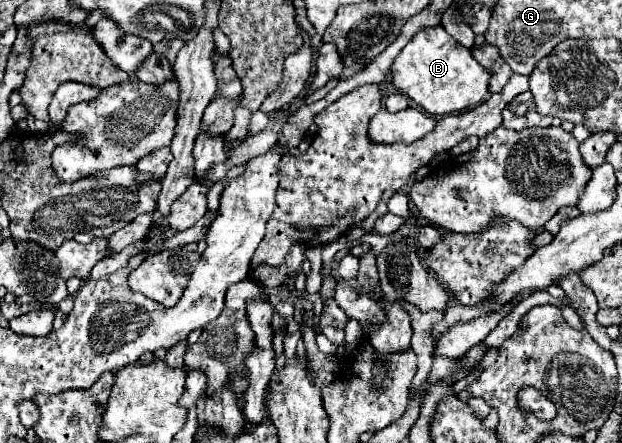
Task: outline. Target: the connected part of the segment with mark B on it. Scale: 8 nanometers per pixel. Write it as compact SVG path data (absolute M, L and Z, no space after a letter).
M441 25L425 27L411 37L389 69L389 83L399 93L405 93L417 107L435 117L477 107L489 95L487 69L473 59L471 49L455 43Z

